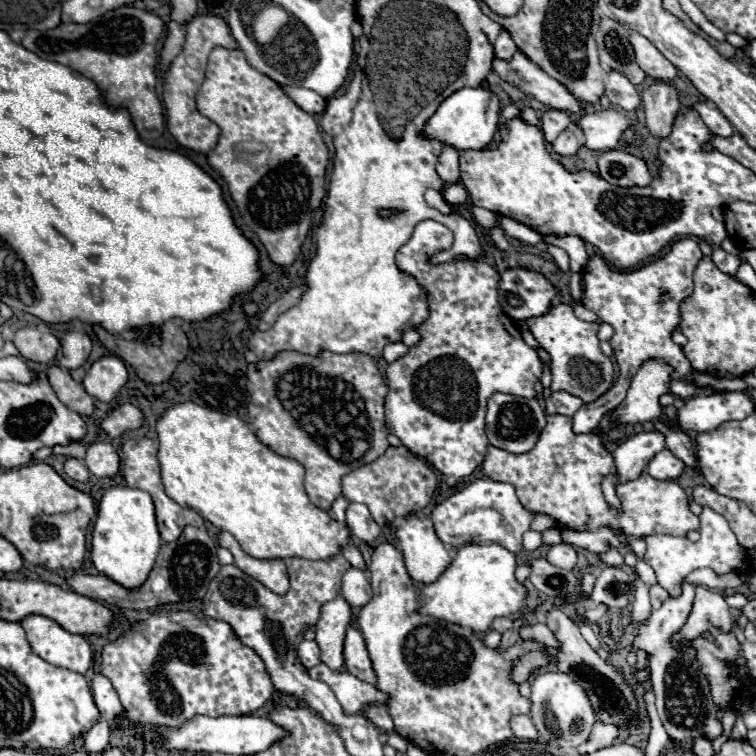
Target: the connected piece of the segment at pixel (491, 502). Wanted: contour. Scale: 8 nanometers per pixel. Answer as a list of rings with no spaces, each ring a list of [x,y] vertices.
[[[476,479],[462,491],[438,503],[432,511],[432,523],[442,543],[462,547],[466,543],[498,543],[512,553],[522,551],[522,535],[530,529],[534,513],[522,507],[516,489],[510,483]]]

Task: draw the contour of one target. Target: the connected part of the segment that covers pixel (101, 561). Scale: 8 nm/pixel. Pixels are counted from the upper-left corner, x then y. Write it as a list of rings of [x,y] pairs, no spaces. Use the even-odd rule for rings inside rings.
[[[114,485],[106,489],[98,501],[98,517],[92,531],[92,561],[94,567],[116,579],[124,587],[140,587],[150,575],[160,551],[160,533],[154,517],[154,503],[146,491]]]

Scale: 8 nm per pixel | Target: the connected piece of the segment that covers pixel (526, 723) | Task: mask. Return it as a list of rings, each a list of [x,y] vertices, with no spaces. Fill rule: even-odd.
[[[518,715],[516,719],[512,719],[512,731],[522,741],[526,741],[526,739],[534,741],[538,737],[538,731],[536,731],[536,727],[528,715]]]

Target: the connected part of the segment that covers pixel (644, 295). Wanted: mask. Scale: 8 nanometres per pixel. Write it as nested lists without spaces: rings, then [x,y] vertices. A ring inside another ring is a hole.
[[[680,239],[672,245],[670,253],[666,253],[662,259],[656,259],[654,263],[648,263],[634,271],[614,271],[600,255],[590,257],[588,265],[582,269],[584,277],[584,307],[594,311],[604,323],[614,327],[614,335],[610,339],[610,345],[614,349],[614,357],[620,367],[618,381],[596,401],[584,403],[576,415],[572,417],[572,431],[576,435],[580,433],[592,433],[600,419],[624,399],[624,391],[628,391],[628,383],[632,375],[644,365],[648,359],[664,359],[670,367],[680,371],[680,381],[684,381],[686,375],[694,373],[694,367],[684,357],[682,347],[672,343],[670,335],[680,323],[680,303],[684,297],[692,293],[692,271],[702,259],[702,251],[696,241],[692,239]]]

